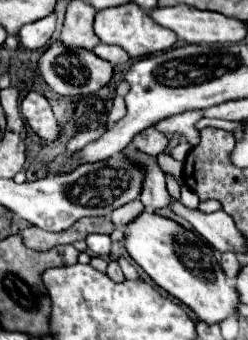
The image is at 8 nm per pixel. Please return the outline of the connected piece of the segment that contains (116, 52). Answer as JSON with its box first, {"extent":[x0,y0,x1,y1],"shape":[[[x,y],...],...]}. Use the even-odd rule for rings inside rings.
{"extent":[94,44,130,64],"shape":[[[98,44],[94,48],[96,56],[100,56],[102,60],[108,60],[112,64],[124,64],[130,60],[130,56],[120,48],[120,46],[108,46],[108,44]]]}

